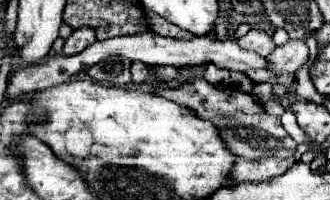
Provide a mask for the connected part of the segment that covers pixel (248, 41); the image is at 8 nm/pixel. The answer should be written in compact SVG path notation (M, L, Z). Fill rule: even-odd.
M251 29L247 35L243 35L239 41L241 49L247 49L247 51L255 51L257 55L261 57L267 57L273 49L275 49L275 43L271 41L271 37L265 33L265 31L259 31L259 29Z

